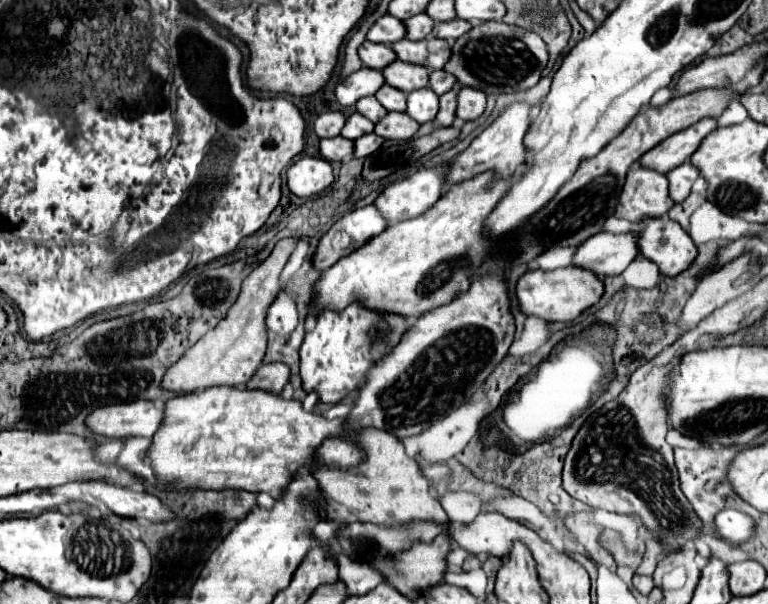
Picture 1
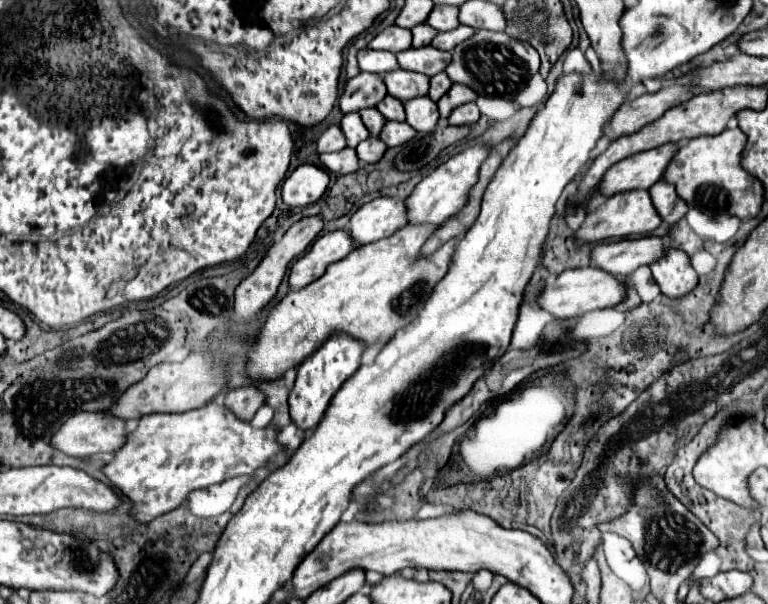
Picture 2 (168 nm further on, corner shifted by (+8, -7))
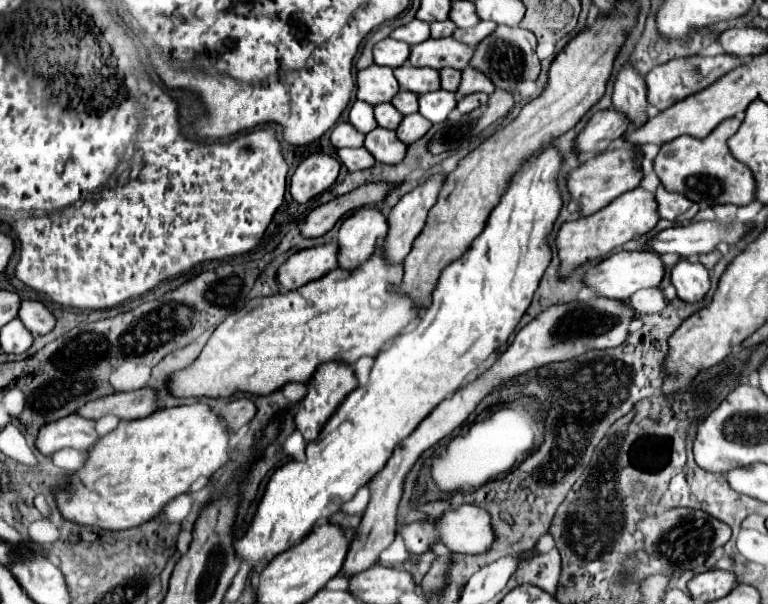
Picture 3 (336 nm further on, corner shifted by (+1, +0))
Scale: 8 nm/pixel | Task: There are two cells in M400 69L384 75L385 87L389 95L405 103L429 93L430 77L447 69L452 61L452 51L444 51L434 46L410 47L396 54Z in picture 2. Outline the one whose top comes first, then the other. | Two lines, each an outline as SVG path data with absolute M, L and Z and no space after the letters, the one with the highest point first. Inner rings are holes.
M430 45L410 47L396 54L396 58L400 69L433 77L447 69L452 61L452 51L439 50Z
M394 70L384 75L385 87L389 95L405 103L429 93L430 77L409 70Z

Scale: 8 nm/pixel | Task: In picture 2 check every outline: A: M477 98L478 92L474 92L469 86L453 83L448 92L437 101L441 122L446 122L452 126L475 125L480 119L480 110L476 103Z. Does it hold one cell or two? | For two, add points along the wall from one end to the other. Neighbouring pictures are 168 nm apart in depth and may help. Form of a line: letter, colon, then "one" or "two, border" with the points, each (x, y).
A: two, border (475, 102), (468, 101), (455, 107), (448, 115), (446, 122)

